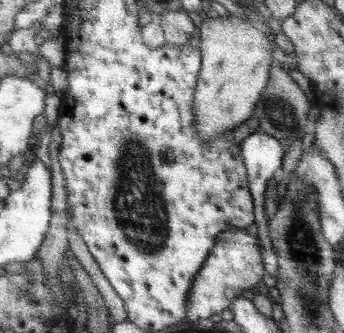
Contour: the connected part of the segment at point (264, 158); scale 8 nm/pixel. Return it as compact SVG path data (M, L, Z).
M259 129L256 133L249 135L249 137L243 139L243 143L240 145L241 155L243 157L243 163L245 163L245 169L247 169L247 177L249 183L249 189L251 197L254 201L254 222L258 227L258 236L260 239L261 256L263 259L263 267L270 275L277 276L277 256L273 251L273 245L271 245L271 239L269 237L269 219L264 212L264 199L265 193L268 187L268 182L279 173L281 165L283 163L286 147L281 145L280 140L271 135L265 133Z

